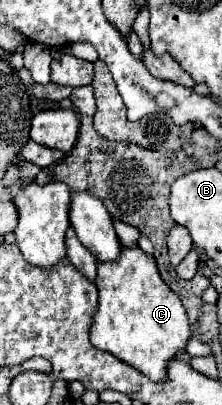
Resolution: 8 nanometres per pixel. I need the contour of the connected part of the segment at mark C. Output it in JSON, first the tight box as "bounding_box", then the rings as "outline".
{"bounding_box":[89,246,191,382],"outline":[[[121,246],[119,260],[97,260],[95,286],[99,290],[99,304],[89,328],[91,344],[141,370],[153,382],[165,380],[167,364],[175,358],[177,350],[185,348],[191,328],[179,296],[159,276],[155,258],[139,246]]]}

